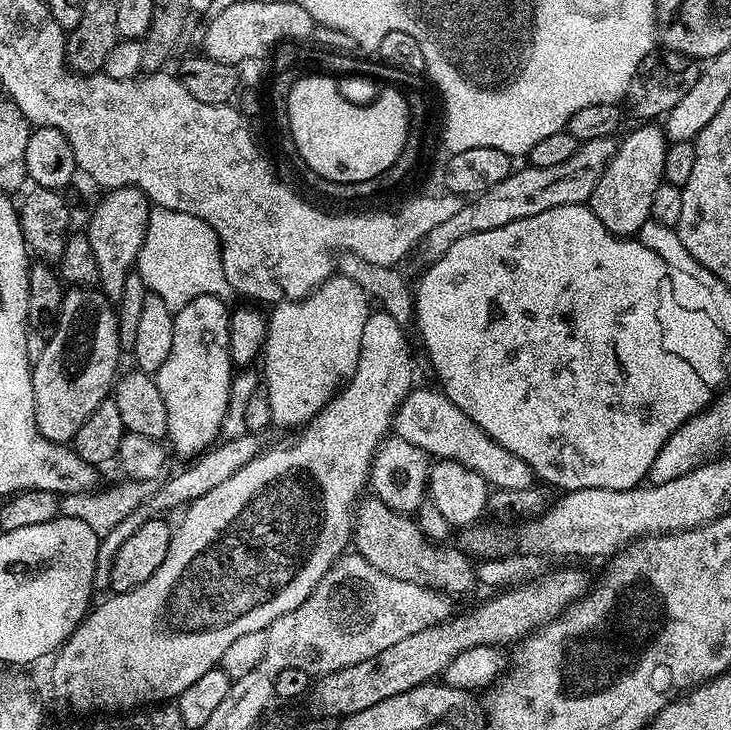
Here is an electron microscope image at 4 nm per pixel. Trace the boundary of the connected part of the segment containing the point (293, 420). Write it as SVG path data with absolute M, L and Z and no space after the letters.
M333 274L311 296L302 300L282 300L271 309L272 316L267 317L268 335L264 338L262 349L262 380L270 394L273 425L288 428L294 424L307 425L352 379L360 357L362 330L366 326L366 318L370 315L368 304L370 305L370 297L362 290L362 286L358 286L358 282L342 274Z

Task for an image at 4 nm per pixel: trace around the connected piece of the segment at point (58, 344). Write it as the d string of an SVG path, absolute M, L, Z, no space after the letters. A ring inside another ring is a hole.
M72 286L64 293L64 301L55 324L57 332L47 337L43 357L37 365L32 366L36 425L47 440L52 440L55 444L68 444L75 441L82 422L86 422L86 418L90 418L90 414L94 414L97 406L109 399L113 391L118 376L116 367L119 366L122 355L120 323L116 320L113 301L103 291L92 286Z

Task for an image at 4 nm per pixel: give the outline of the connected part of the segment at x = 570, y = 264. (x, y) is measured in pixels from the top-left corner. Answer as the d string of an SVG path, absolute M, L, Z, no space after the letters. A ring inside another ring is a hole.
M571 204L570 206L551 208L542 214L534 214L530 218L510 222L506 226L498 226L498 230L482 230L478 234L470 234L470 238L458 238L458 242L454 242L454 246L450 246L450 250L446 250L446 254L442 254L440 260L431 261L427 267L428 273L421 278L420 289L416 288L414 292L414 324L415 327L420 327L420 336L424 339L428 360L432 363L437 378L440 379L439 387L444 395L450 398L450 402L454 402L454 406L458 406L458 410L462 410L475 424L482 426L482 430L486 430L486 434L490 434L490 438L494 438L494 442L498 442L498 446L506 446L506 450L510 450L510 454L518 454L518 458L522 458L522 462L526 462L530 466L533 477L537 481L545 480L546 483L560 488L561 493L574 490L626 490L637 487L654 466L654 460L658 458L658 452L663 448L660 442L662 442L662 438L665 438L664 428L662 428L662 410L664 408L660 408L660 412L654 414L654 406L636 406L636 386L638 388L644 386L644 380L646 380L646 374L644 374L646 370L644 370L644 364L640 362L640 358L642 358L640 346L646 344L644 338L648 338L646 336L648 328L650 326L654 328L654 324L656 324L656 297L662 275L662 258L658 258L658 254L654 254L654 250L650 250L645 244L640 243L639 239L615 236L610 230L606 230L606 226L602 226L602 222L598 222L591 207Z

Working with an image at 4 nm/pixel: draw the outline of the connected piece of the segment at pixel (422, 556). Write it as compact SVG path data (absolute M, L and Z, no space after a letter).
M361 499L354 512L351 543L354 548L356 544L355 551L362 558L366 558L366 562L370 562L370 566L374 566L374 570L382 570L382 574L386 574L390 578L402 578L402 582L414 582L418 586L434 588L434 580L440 574L438 566L436 566L436 554L434 554L437 545L424 537L423 530L412 521L415 519L411 515L395 512L390 506L386 506L386 502L381 500L367 499Z

